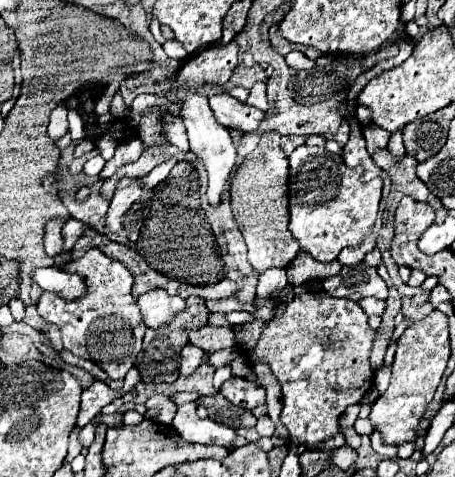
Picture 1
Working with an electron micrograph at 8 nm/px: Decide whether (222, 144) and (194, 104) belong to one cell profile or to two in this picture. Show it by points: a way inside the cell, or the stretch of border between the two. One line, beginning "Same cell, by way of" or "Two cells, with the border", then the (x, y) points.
Same cell, by way of (201, 126)

